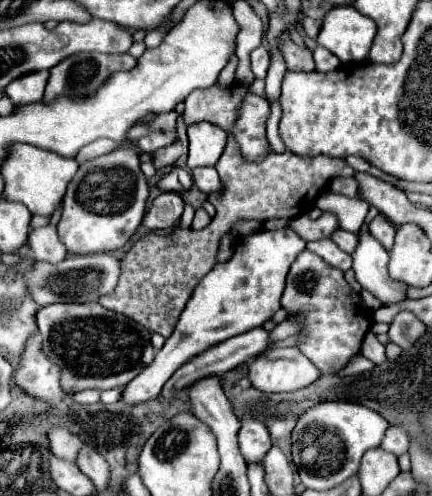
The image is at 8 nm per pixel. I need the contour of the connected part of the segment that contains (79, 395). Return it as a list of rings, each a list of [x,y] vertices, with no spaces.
[[[82,390],[82,392],[76,392],[74,400],[78,404],[96,404],[96,402],[100,402],[100,390]]]

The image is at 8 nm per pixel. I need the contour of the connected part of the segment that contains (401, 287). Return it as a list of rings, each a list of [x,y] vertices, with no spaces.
[[[358,232],[360,246],[352,252],[354,264],[352,270],[356,272],[356,280],[362,284],[364,290],[370,290],[376,298],[382,300],[384,306],[396,304],[406,296],[406,284],[388,278],[388,252],[370,232]]]

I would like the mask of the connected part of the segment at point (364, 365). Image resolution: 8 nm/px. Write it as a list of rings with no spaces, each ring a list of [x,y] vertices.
[[[356,354],[340,372],[338,372],[338,376],[352,376],[352,374],[360,374],[360,372],[366,372],[366,370],[372,370],[374,368],[374,364],[368,360],[368,358],[364,358],[362,354]]]

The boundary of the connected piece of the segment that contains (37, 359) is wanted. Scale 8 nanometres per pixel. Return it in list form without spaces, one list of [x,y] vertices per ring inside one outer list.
[[[36,336],[26,342],[22,362],[14,364],[14,382],[26,394],[52,404],[60,402],[64,396],[60,388],[60,368],[42,354],[40,340]]]

